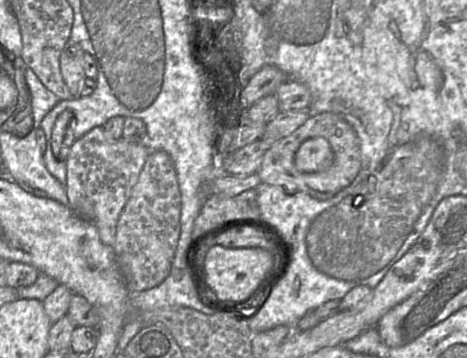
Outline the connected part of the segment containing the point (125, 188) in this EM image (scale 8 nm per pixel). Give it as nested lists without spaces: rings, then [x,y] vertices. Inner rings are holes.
[[[102,127],[92,128],[71,147],[66,164],[65,187],[69,206],[78,216],[97,228],[101,241],[106,245],[114,245],[118,218],[139,178],[148,154],[149,150],[144,143],[128,142],[122,137],[116,142],[107,141]]]

